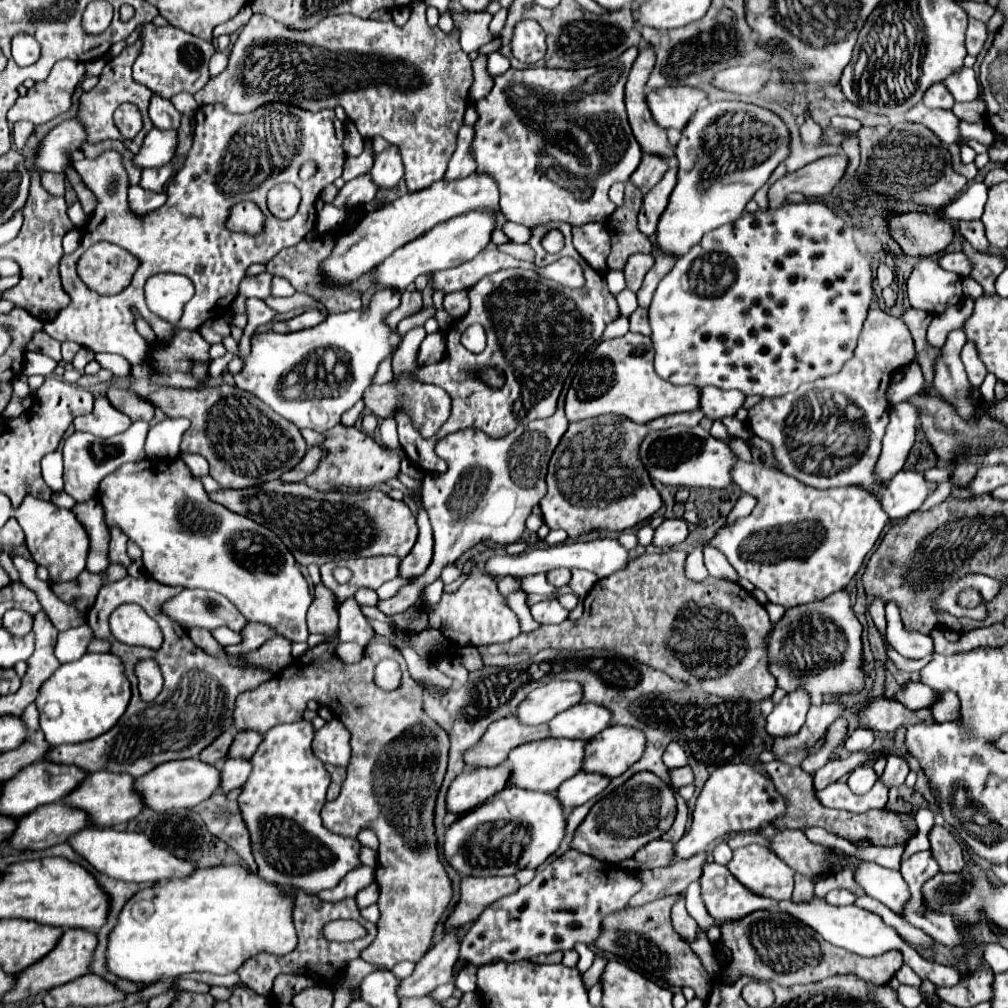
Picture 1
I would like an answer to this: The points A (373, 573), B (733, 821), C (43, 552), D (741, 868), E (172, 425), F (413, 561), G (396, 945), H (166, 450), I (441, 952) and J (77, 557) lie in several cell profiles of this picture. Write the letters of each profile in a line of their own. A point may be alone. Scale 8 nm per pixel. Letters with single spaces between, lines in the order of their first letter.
A
B
C J
D
E H
F
G
I

